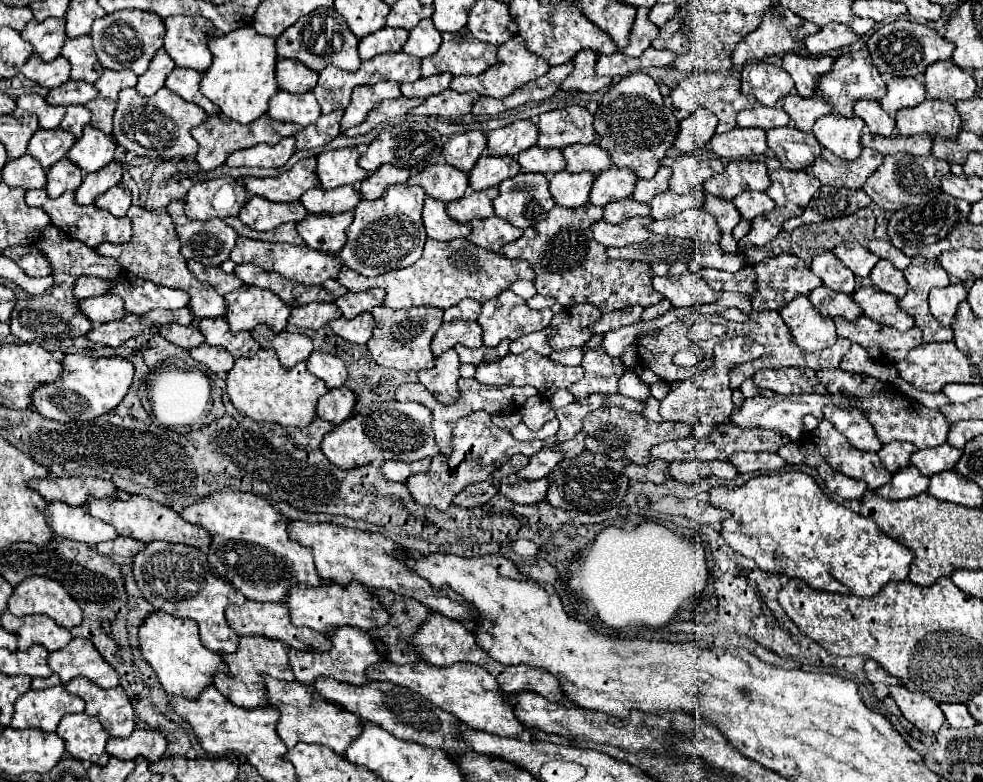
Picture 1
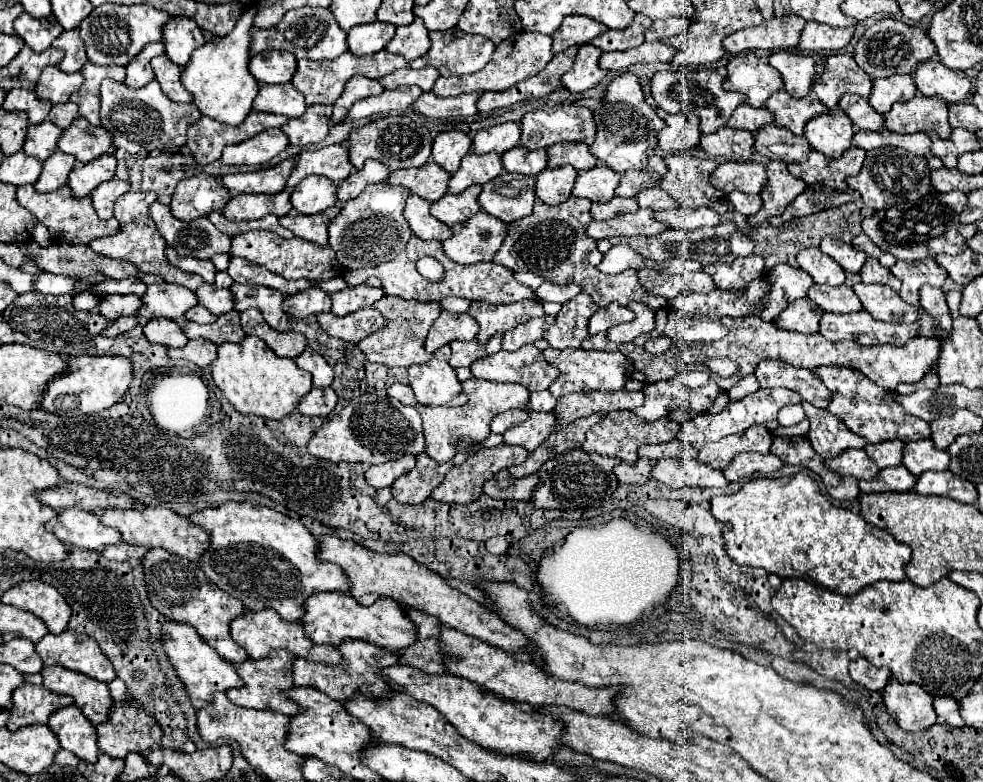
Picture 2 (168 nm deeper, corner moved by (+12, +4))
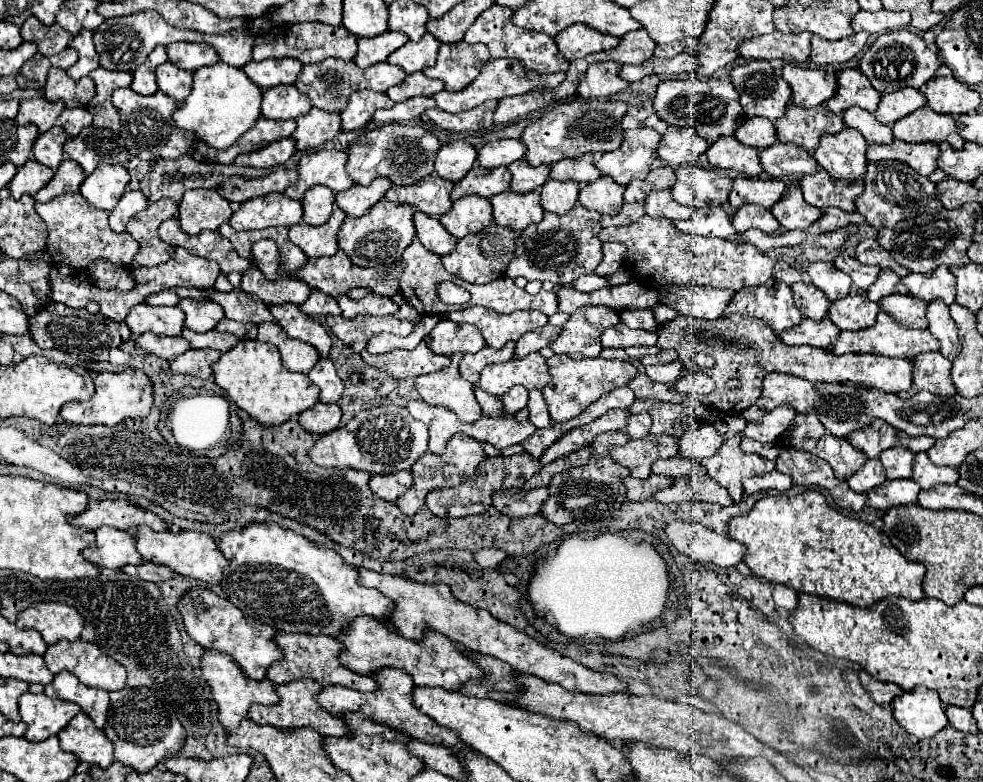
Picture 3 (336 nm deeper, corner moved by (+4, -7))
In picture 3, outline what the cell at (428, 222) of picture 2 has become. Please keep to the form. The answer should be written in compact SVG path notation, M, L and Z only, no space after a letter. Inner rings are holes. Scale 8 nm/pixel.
M415 210L415 214L413 214L413 224L415 224L417 238L419 238L421 244L423 244L425 248L429 248L431 252L443 256L443 254L449 254L449 252L455 250L457 238L451 236L437 218L427 216L427 214Z

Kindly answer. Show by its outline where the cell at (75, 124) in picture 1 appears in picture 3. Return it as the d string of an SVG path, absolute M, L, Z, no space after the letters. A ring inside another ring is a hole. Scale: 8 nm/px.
M65 108L63 114L59 116L59 124L65 128L65 132L69 136L75 136L85 126L91 126L91 120L93 120L93 116L85 108Z

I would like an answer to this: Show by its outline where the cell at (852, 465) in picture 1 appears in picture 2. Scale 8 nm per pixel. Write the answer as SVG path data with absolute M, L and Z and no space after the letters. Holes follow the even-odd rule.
M847 449L837 457L823 459L823 463L833 473L849 475L855 479L873 479L879 473L875 461L871 461L863 449Z

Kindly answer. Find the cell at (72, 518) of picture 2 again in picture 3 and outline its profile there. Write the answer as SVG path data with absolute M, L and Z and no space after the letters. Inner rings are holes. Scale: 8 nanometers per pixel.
M97 528L95 530L97 544L91 548L85 548L83 556L105 568L123 568L127 564L139 566L143 564L143 558L135 550L135 536L117 528Z

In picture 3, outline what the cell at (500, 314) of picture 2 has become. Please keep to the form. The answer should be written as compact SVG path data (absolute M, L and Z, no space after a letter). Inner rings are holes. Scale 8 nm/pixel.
M471 306L459 312L447 312L443 318L453 322L467 322L481 330L487 346L499 350L511 340L519 340L525 332L547 324L547 316L535 310L519 310L513 314L499 314L483 306Z

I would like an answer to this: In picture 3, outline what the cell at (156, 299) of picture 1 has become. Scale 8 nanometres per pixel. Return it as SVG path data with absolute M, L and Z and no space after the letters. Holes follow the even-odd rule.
M183 298L179 302L179 308L185 312L185 326L195 330L195 332L207 332L213 330L215 324L219 324L219 320L225 318L223 308L219 308L219 304L211 302L211 300L191 300L191 298Z

